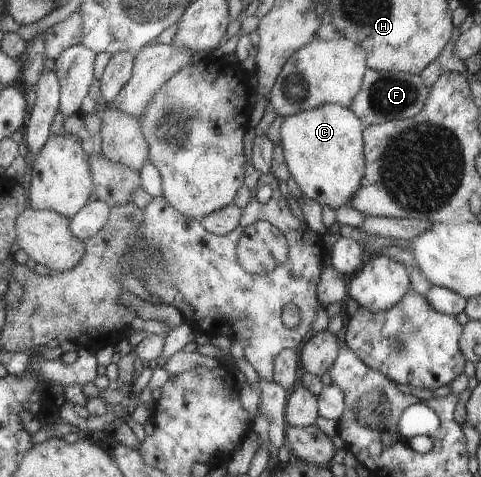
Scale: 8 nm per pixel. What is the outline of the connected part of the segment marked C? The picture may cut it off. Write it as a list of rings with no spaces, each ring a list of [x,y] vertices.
[[[333,103],[286,116],[279,128],[280,145],[289,174],[307,198],[334,210],[349,203],[364,178],[365,124],[349,107]]]

